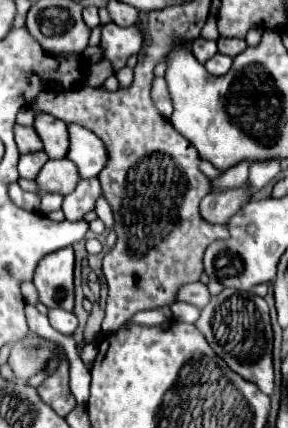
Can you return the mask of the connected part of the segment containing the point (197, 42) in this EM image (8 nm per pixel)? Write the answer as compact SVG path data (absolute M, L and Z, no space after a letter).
M197 37L197 39L193 39L191 49L193 49L193 55L197 57L197 61L205 63L207 59L211 59L217 53L217 43L211 39L205 39L205 37Z

